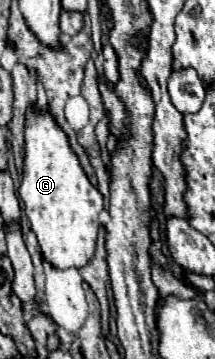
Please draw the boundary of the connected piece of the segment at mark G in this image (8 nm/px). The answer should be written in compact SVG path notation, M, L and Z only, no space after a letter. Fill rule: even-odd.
M38 106L30 108L26 120L26 156L20 198L24 200L24 212L46 262L64 270L82 268L92 260L100 230L98 214L104 208L104 198L86 178L66 134L56 126L52 114L42 112Z

